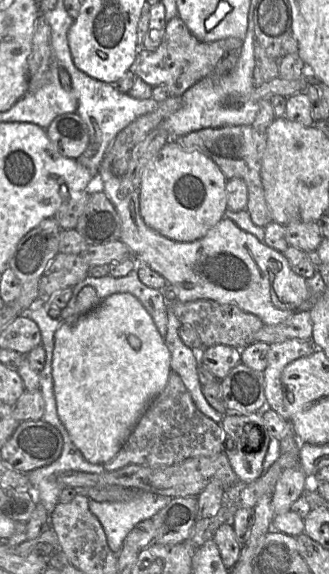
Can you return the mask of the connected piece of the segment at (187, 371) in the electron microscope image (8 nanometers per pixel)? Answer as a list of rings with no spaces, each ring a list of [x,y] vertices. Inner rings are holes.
[[[166,302],[168,323],[164,340],[171,353],[171,370],[181,377],[197,408],[214,422],[219,422],[222,425],[228,409],[226,413],[222,414],[216,411],[204,397],[198,378],[199,352],[190,349],[183,343],[179,335],[182,323],[173,311],[173,303]]]

